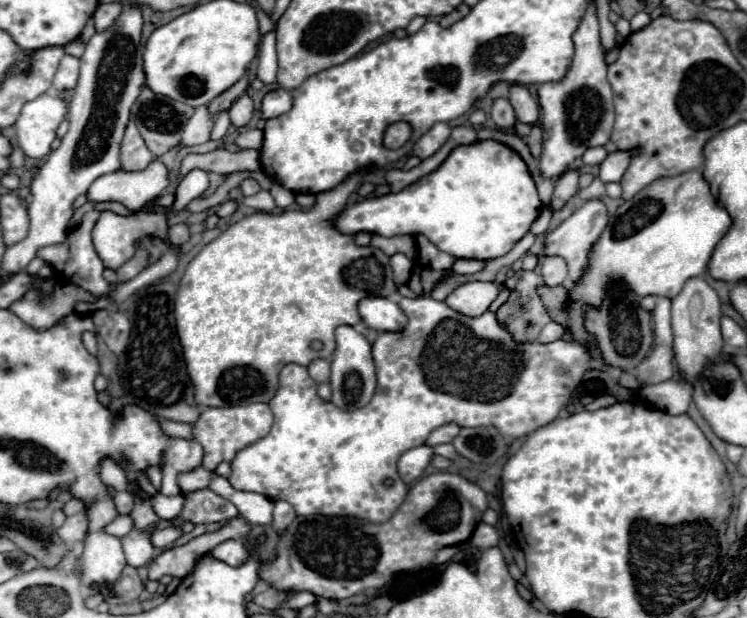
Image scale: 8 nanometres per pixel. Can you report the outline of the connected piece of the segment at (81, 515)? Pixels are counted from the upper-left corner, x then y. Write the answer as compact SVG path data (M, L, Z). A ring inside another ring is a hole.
M85 509L79 511L79 513L73 515L73 517L67 517L65 525L63 525L61 529L57 529L57 533L59 533L59 537L61 537L65 543L69 543L69 545L81 541L81 539L85 537L85 533L87 533L87 517L85 517Z

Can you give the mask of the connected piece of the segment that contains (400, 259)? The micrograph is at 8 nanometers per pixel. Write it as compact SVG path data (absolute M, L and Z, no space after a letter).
M395 253L395 255L391 255L391 267L393 267L395 281L399 281L399 283L407 283L407 281L409 281L413 263L411 263L403 253Z

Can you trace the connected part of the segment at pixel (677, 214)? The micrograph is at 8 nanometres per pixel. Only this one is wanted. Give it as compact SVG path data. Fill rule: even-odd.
M699 169L657 179L609 217L599 241L589 251L587 271L567 289L569 299L579 299L589 307L601 307L607 287L615 283L633 289L639 297L655 295L673 299L687 279L705 275L707 261L729 225L729 213L711 197Z

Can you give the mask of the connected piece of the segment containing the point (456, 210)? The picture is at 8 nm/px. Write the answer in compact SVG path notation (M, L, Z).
M487 139L455 147L431 175L425 175L423 179L411 183L411 187L405 187L399 193L369 197L361 203L355 203L353 207L345 207L345 211L335 219L335 227L349 235L355 235L359 231L377 233L383 237L425 235L441 251L457 259L487 261L509 253L511 247L529 231L531 223L539 217L541 209L543 203L537 195L537 187L521 155L499 141Z

